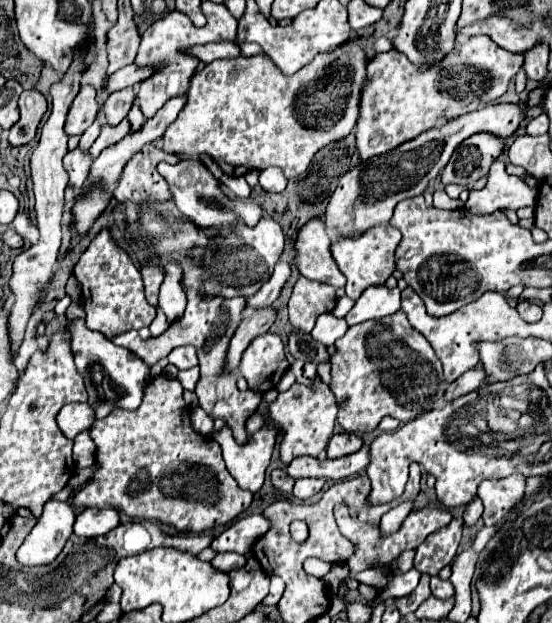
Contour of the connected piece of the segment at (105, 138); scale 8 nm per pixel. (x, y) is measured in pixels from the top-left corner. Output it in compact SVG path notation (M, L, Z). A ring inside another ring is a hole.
M123 119L119 125L103 125L103 129L101 129L101 135L97 137L97 141L93 143L93 147L89 149L89 153L91 153L91 157L95 159L105 147L111 147L111 145L115 145L115 143L119 143L125 135L127 135L127 131L129 131L129 121L127 119Z

